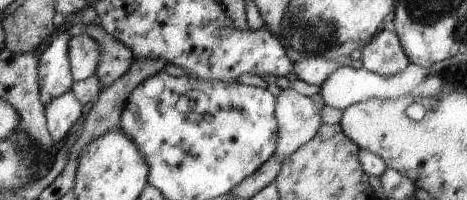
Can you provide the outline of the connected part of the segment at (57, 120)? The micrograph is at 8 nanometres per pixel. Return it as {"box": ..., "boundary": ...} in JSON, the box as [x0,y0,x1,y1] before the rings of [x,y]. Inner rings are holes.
{"box":[45,91,82,143],"boundary":[[[71,91],[45,105],[47,128],[56,143],[69,137],[70,129],[82,117],[82,106]]]}

